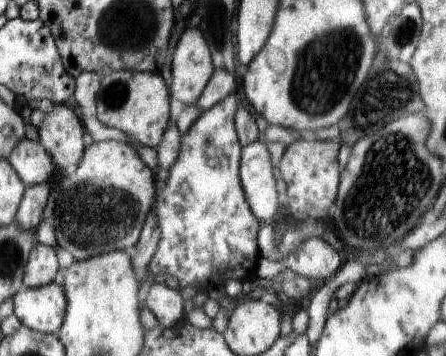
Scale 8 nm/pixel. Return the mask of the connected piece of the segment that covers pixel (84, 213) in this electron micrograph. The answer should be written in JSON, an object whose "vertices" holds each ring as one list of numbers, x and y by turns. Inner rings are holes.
{"vertices":[[121,140,91,142,86,156,73,173,61,182,53,210,58,246,82,261,114,250,127,251,138,244,139,232,156,202,153,172,135,148]]}

